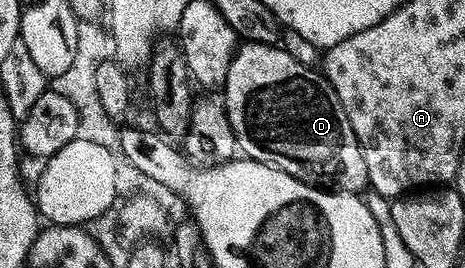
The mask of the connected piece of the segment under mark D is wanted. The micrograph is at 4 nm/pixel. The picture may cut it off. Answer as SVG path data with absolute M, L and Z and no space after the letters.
M247 42L236 51L229 66L225 85L225 103L229 122L236 132L242 155L248 160L256 160L270 168L281 170L299 180L315 182L318 176L332 176L340 189L352 194L368 191L369 166L365 166L365 154L353 134L349 114L341 106L331 83L318 71L306 68L297 58L293 58L282 46Z

